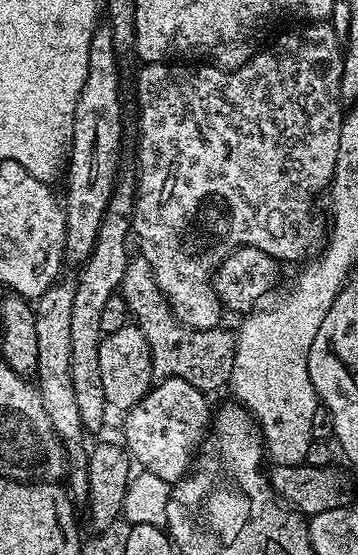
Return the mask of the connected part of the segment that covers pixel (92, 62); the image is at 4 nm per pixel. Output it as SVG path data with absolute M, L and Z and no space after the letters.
M100 26L95 29L89 42L89 74L85 76L85 86L81 86L81 94L77 98L69 163L65 168L65 178L67 176L65 256L68 261L86 262L89 258L103 222L103 215L107 212L108 203L111 201L111 192L115 189L117 179L115 170L119 166L119 143L123 140L123 100L119 97L119 68L115 63L117 57L113 50L113 34L110 28Z

